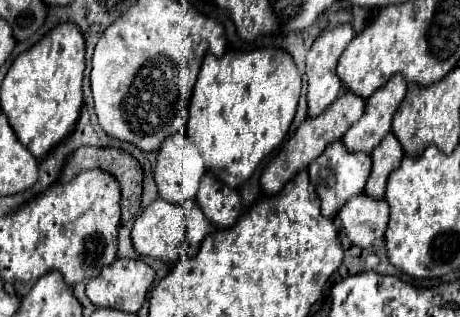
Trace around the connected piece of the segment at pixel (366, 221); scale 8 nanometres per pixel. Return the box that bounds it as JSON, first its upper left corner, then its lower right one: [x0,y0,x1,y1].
[338,194,388,248]

